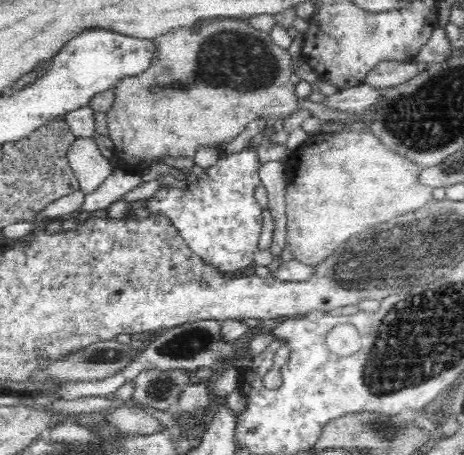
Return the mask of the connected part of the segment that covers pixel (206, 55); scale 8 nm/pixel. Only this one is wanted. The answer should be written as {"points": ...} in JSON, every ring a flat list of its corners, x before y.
{"points":[[217,17,215,19,206,20,203,29,193,31,193,27,181,28,173,30,172,33,165,34,153,39,157,50,153,62,148,66,148,70,135,77,125,77,114,86,115,102,106,113,106,122,108,132,115,150,131,150,131,152,115,152,117,162,123,162,125,166,145,166,147,162,157,162,159,156,193,156,201,148,217,148,231,142,238,134,241,134,249,122,257,119,275,119,275,122,281,122,287,116,291,116,291,112,299,110,298,96,295,96,296,88,291,83,292,68,291,55,288,49,277,47,273,43,269,32,259,31,249,25,248,19,234,19,231,17]]}

